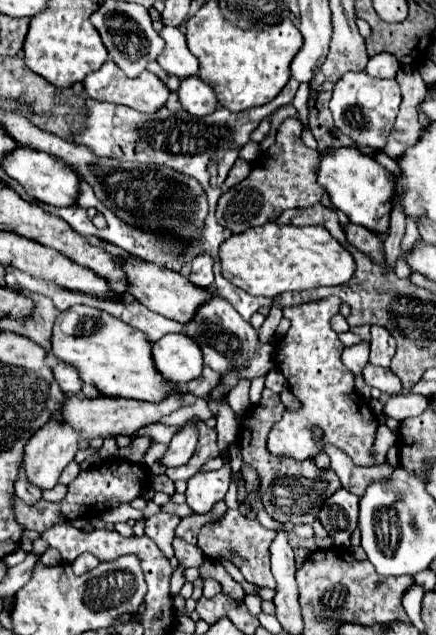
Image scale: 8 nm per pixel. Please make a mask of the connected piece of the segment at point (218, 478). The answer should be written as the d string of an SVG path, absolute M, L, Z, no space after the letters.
M223 464L221 470L215 472L199 472L187 482L187 504L195 514L207 514L213 510L213 506L225 498L229 480L231 478L231 466Z

